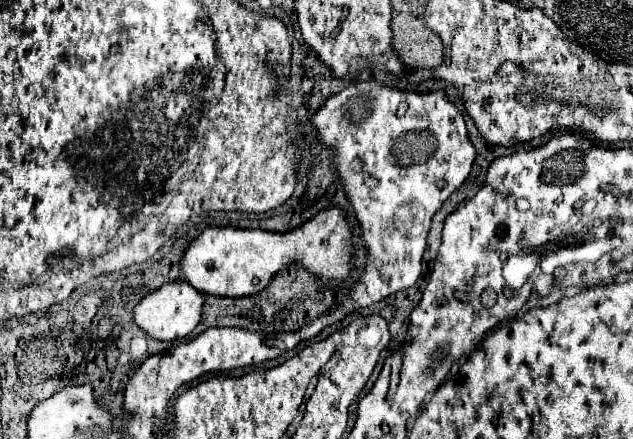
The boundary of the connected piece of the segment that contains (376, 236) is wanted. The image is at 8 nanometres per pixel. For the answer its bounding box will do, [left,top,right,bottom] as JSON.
[312,78,474,312]

